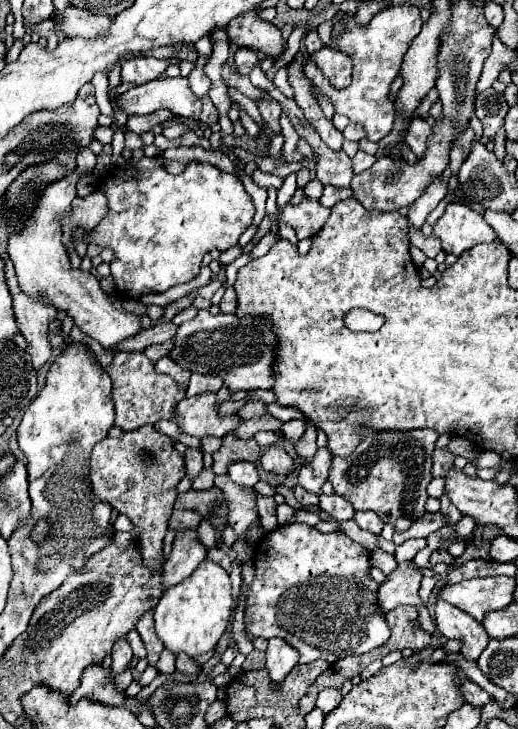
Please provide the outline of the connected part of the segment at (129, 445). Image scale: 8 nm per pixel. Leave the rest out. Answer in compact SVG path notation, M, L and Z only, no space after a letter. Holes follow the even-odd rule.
M141 426L137 430L125 432L123 438L105 438L93 448L89 468L93 492L101 500L113 504L113 510L127 514L129 520L141 530L139 548L143 554L143 564L157 570L159 564L163 564L163 538L173 502L177 498L175 486L185 476L185 462L171 446L171 438L157 432L153 426ZM141 452L153 454L157 464L151 468L143 466L139 458Z

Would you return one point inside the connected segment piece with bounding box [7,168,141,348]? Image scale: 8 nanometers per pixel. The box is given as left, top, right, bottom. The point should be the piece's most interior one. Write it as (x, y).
(41, 262)

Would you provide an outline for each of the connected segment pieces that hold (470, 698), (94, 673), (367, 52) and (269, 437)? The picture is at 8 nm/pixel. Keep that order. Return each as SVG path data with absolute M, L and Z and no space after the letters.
M465 680L465 682L461 682L461 692L463 692L463 698L465 698L465 702L467 704L471 704L471 706L485 706L487 704L487 700L491 702L491 694L487 694L481 686L477 686L475 682L469 682L469 680Z
M91 666L81 676L81 686L69 696L69 704L75 706L79 700L93 700L107 706L121 706L125 694L119 694L113 686L113 680L101 670L101 666Z
M413 4L389 6L389 10L385 8L385 10L377 12L371 18L371 22L365 26L355 24L355 14L343 14L339 20L343 22L343 32L339 36L333 36L333 42L337 44L339 52L345 52L347 56L353 58L353 82L351 82L351 86L345 90L331 88L329 82L323 78L323 74L319 70L315 70L313 62L307 62L305 76L311 78L313 84L317 84L321 88L321 92L331 98L337 114L349 116L351 122L357 122L365 128L369 140L379 142L393 128L395 108L393 108L393 102L387 98L391 82L399 72L401 60L409 48L409 42L413 40L415 34L419 34L423 20L419 16L419 8Z
M260 431L254 436L254 440L261 446L266 447L276 442L282 436L282 432Z

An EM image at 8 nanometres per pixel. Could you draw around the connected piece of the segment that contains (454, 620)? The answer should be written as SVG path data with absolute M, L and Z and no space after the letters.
M441 598L435 600L435 622L445 638L457 638L463 642L461 654L465 660L477 660L489 642L489 636L479 622Z

